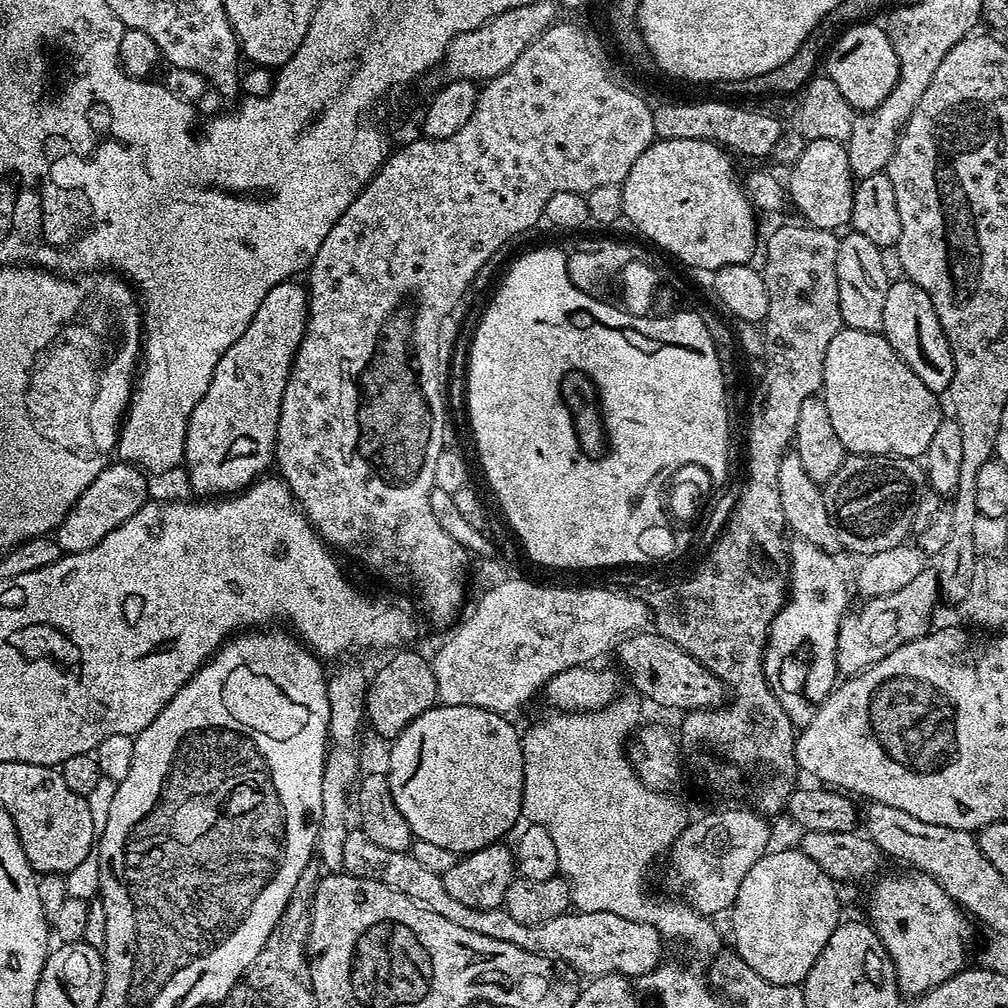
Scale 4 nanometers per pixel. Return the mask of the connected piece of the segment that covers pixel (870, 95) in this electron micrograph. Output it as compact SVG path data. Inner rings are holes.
M856 22L848 28L832 44L832 49L827 49L822 60L822 68L827 78L834 82L834 86L841 91L845 102L857 113L870 112L884 101L886 94L894 88L894 82L898 82L898 54L894 54L892 39L888 37L887 31L872 22Z

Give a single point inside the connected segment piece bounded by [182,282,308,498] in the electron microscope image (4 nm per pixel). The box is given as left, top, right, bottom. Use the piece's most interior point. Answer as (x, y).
(231, 438)

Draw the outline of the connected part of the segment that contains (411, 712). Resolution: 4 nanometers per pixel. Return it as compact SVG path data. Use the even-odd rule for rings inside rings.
M396 650L380 669L371 673L368 684L368 697L366 707L367 723L372 723L372 728L380 736L395 738L426 710L430 710L436 703L436 683L434 670L429 657L419 656L416 652Z

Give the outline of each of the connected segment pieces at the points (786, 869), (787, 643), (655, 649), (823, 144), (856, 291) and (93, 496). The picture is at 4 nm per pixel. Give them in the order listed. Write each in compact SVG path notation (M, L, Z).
M795 847L781 852L769 850L750 866L738 898L730 909L732 940L737 956L766 982L803 985L810 966L822 954L822 946L841 923L840 900L836 897L837 881L818 870L806 854Z
M799 538L793 541L793 544L792 541L790 544L788 595L768 631L768 641L764 647L764 677L768 680L772 693L782 704L782 710L786 710L792 725L803 726L814 718L817 709L814 702L825 700L838 683L836 638L840 623L850 606L848 605L850 584L849 581L848 584L844 581L844 572L833 553L825 552L823 548Z
M655 631L633 632L624 637L618 645L619 652L623 675L632 679L635 691L645 701L653 700L660 708L680 708L681 713L719 708L725 703L723 682L709 668Z
M807 141L802 154L790 165L787 172L787 199L805 216L801 217L811 227L840 230L851 221L854 177L850 170L847 147L841 141Z
M848 230L840 236L838 258L836 259L836 277L838 278L838 306L843 327L880 332L884 327L882 310L886 306L886 294L890 277L884 265L885 253L866 234Z
M112 462L103 468L54 529L54 539L61 553L90 550L90 546L96 546L102 538L106 538L106 534L110 534L110 530L126 522L126 518L130 518L130 514L137 512L149 499L150 492L144 479L145 473L127 462Z

